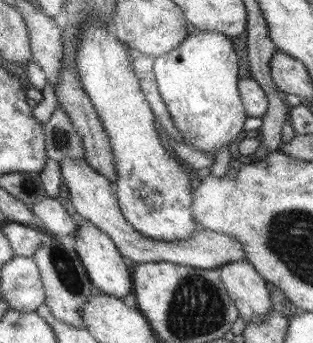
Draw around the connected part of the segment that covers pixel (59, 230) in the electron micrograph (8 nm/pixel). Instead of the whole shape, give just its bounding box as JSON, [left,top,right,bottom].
[30,197,78,237]

